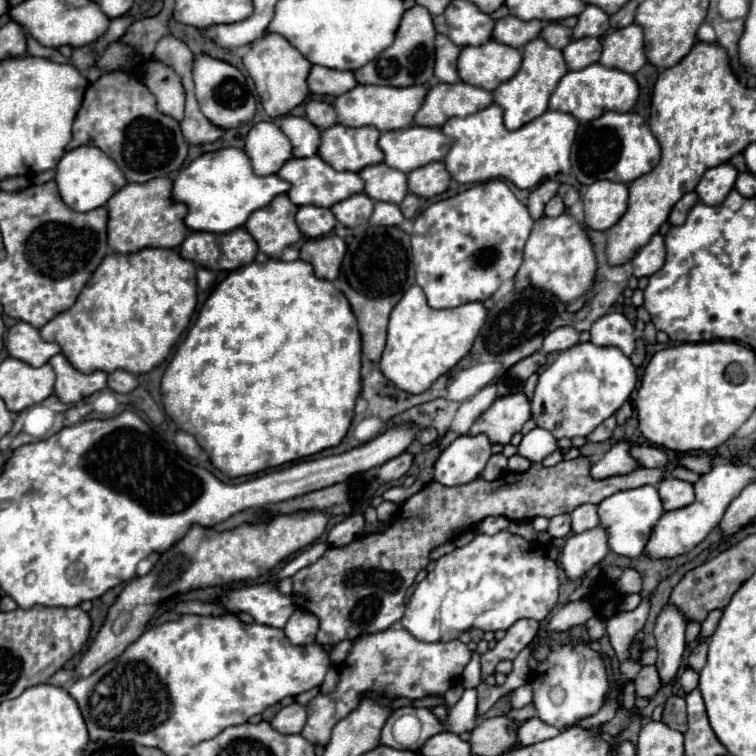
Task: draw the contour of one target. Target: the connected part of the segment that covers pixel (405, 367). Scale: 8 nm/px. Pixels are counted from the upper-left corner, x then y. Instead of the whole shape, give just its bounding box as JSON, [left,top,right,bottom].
[379,284,487,394]

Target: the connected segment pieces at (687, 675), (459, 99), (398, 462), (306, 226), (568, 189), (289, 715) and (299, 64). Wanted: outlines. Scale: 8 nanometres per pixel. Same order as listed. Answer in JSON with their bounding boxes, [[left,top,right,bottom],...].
[[679,668,699,692],[415,82,493,128],[375,452,413,484],[297,206,337,238],[559,184,579,208],[271,704,307,734],[243,34,311,118]]

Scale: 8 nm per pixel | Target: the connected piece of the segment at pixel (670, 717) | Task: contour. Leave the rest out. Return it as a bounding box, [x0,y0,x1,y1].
[663,696,687,732]

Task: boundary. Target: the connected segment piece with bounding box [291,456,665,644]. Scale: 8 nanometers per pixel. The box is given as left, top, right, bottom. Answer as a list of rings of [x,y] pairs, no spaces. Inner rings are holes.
[[[579,456],[575,460],[561,460],[559,464],[551,468],[543,468],[541,464],[531,464],[531,468],[523,474],[515,474],[515,478],[505,480],[493,480],[485,482],[483,478],[477,478],[463,486],[441,486],[437,482],[429,482],[421,492],[411,496],[399,510],[397,518],[391,522],[387,532],[383,534],[363,534],[355,538],[351,544],[335,548],[329,546],[329,550],[311,566],[299,570],[293,576],[293,602],[297,608],[307,610],[319,618],[319,632],[317,642],[319,644],[339,644],[341,640],[353,640],[363,634],[375,634],[381,630],[387,630],[395,622],[401,620],[403,608],[405,608],[405,592],[415,582],[415,576],[419,570],[423,570],[429,564],[429,554],[433,548],[451,542],[455,534],[463,534],[471,530],[477,522],[481,522],[487,516],[505,516],[509,520],[529,520],[535,516],[553,518],[559,514],[569,514],[575,508],[583,504],[599,504],[603,498],[609,498],[611,494],[619,490],[639,488],[645,484],[659,484],[665,478],[665,468],[635,468],[631,474],[623,476],[611,476],[605,480],[593,480],[589,476],[591,460],[585,456]]]

